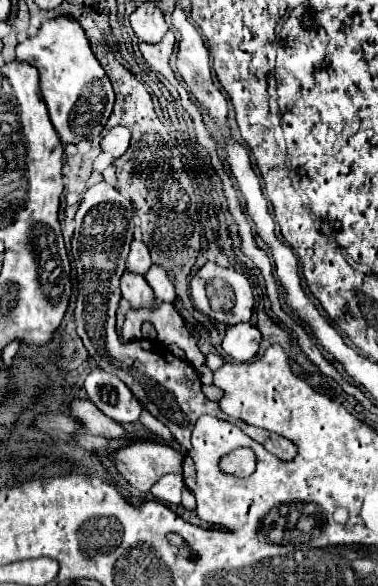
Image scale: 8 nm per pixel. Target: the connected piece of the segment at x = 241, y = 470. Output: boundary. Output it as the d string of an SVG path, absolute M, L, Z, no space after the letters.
M237 448L223 456L221 472L237 476L237 478L247 478L255 472L253 460L255 460L255 452L251 448Z

